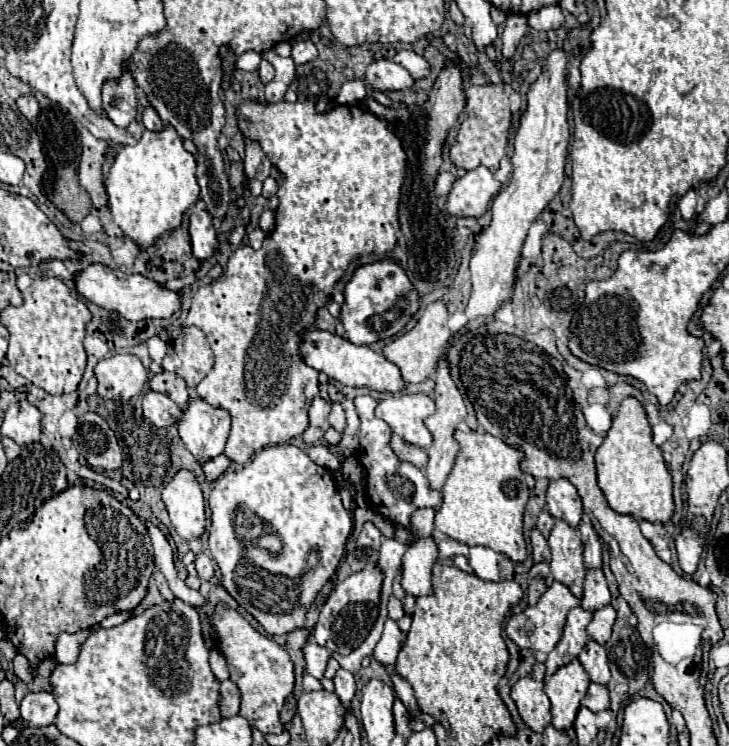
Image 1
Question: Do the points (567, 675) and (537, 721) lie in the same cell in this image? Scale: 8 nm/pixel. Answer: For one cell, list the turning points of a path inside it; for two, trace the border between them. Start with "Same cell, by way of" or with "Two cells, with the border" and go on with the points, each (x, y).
Two cells, with the border (531, 675), (535, 679), (543, 680), (545, 682), (544, 690), (546, 691), (546, 694), (548, 695), (548, 698), (551, 702), (552, 725)

